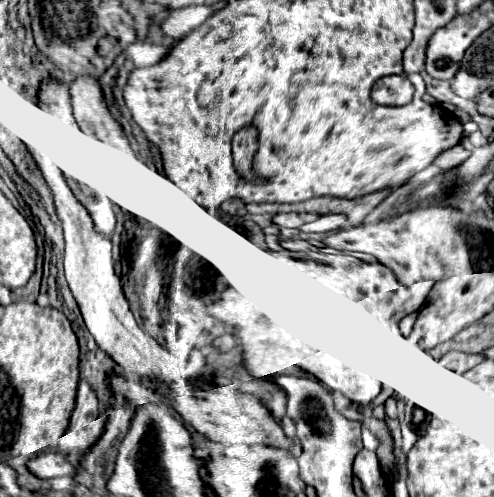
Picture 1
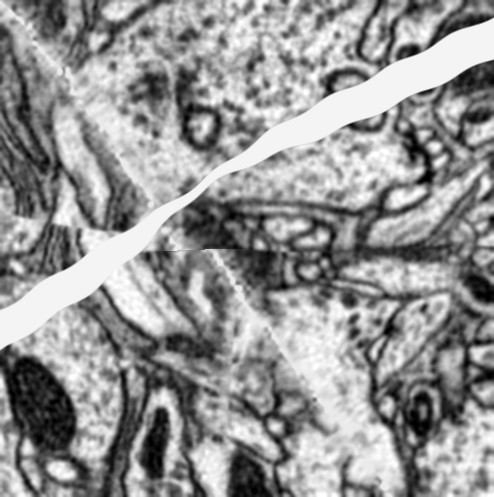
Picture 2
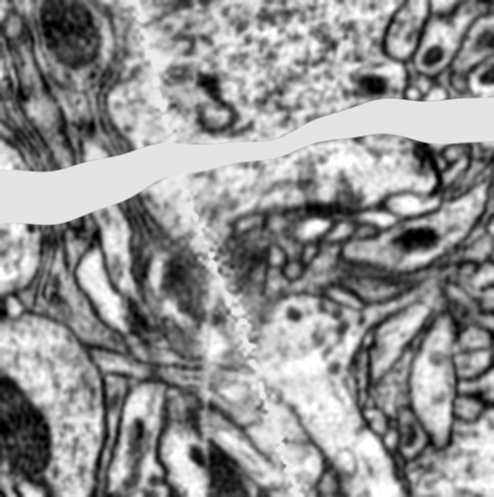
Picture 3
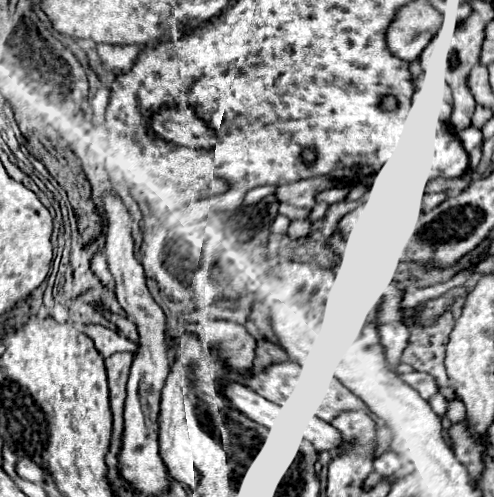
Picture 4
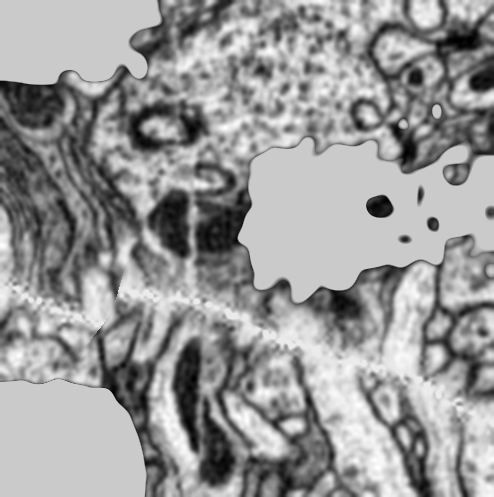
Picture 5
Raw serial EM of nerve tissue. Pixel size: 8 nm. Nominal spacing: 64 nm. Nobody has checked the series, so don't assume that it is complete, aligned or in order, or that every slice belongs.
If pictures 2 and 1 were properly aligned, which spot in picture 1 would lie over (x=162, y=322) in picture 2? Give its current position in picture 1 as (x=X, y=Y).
(x=118, y=327)

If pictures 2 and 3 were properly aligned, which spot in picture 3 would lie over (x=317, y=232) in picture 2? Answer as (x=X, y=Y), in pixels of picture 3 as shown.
(x=328, y=232)

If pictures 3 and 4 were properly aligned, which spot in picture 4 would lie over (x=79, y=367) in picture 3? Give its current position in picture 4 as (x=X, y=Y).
(x=83, y=355)

